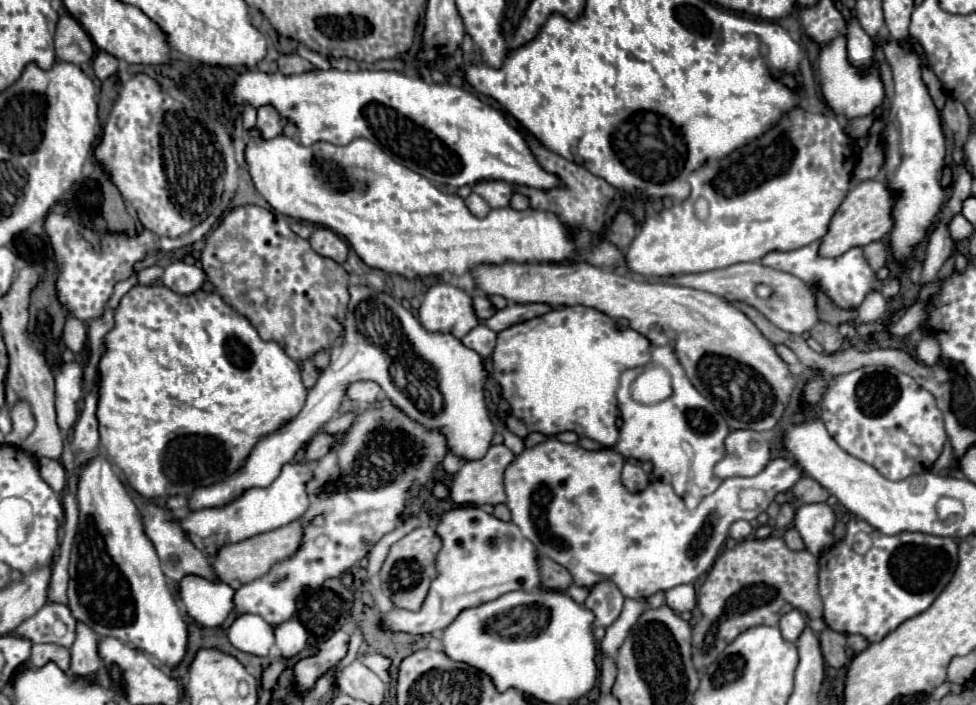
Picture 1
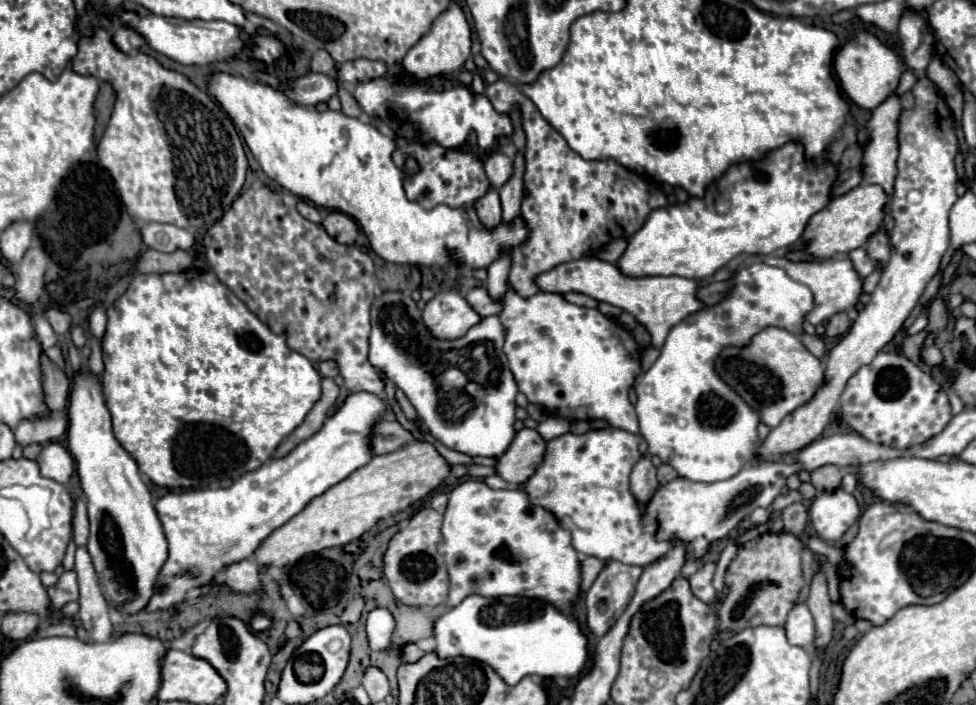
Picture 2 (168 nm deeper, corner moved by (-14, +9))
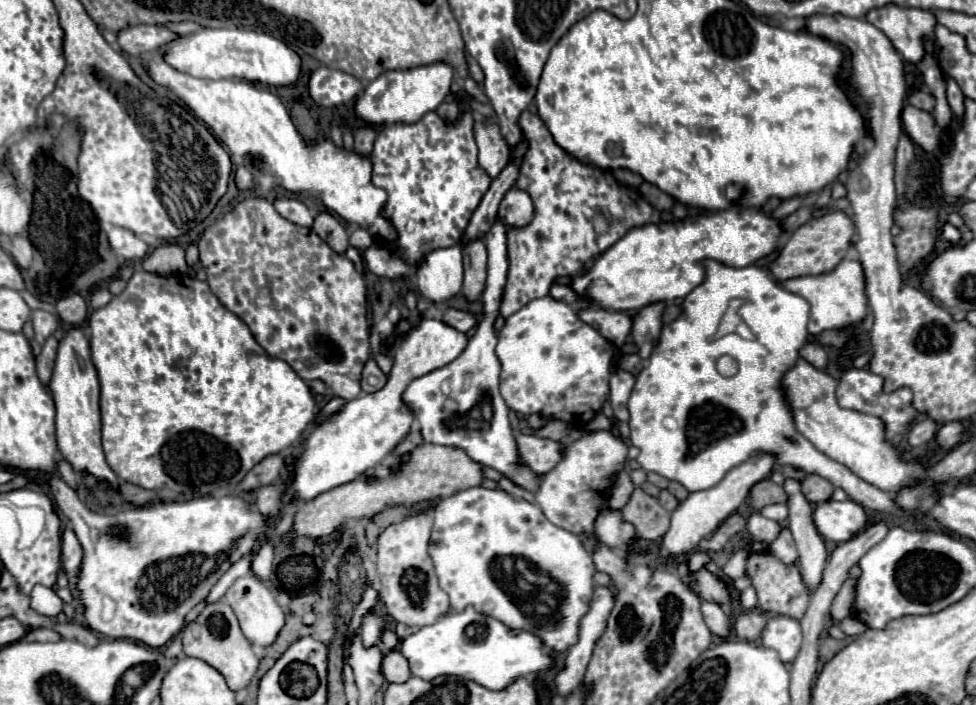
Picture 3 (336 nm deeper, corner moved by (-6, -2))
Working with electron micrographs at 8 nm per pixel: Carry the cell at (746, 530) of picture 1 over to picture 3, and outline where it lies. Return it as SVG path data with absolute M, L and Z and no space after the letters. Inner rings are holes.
M753 513L747 521L747 531L755 541L763 541L763 543L771 543L775 541L775 535L779 535L779 523L771 521L767 517L763 517L761 513Z

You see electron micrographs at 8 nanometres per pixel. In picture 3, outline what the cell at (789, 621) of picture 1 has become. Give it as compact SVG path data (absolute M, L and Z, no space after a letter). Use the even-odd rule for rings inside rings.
M777 615L767 621L767 627L763 629L761 635L761 645L775 649L783 663L793 663L799 653L801 639L803 637L801 637L799 621Z

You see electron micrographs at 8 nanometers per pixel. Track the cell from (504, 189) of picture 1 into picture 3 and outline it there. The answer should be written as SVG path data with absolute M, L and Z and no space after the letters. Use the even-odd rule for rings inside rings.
M475 121L473 133L479 147L479 165L489 177L497 177L511 159L511 147L507 147L495 121Z

